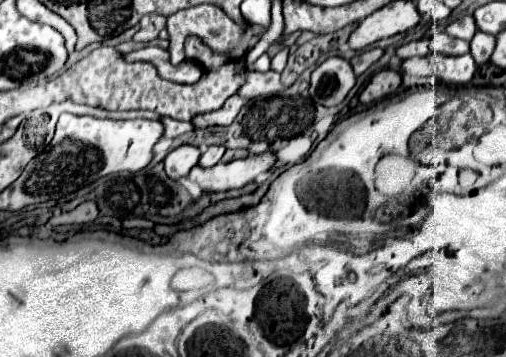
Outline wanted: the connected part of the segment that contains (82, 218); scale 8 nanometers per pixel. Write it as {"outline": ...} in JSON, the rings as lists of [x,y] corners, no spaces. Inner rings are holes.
{"outline":[[[84,201],[76,209],[60,213],[50,219],[52,225],[82,225],[82,223],[92,223],[98,217],[98,207],[94,201]]]}

